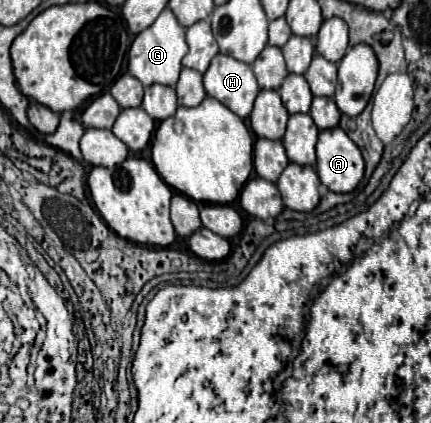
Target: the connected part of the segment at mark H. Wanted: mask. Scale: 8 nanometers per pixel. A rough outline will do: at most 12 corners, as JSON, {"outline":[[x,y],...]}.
{"outline":[[216,54],[206,94],[240,118],[260,92],[252,66]]}

